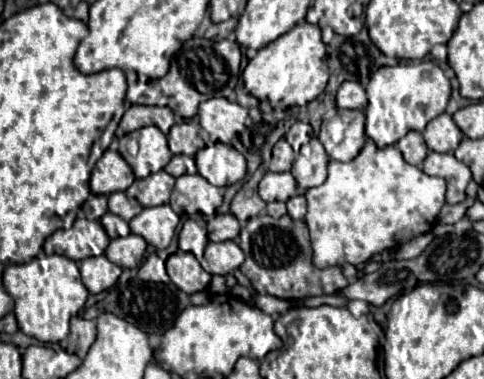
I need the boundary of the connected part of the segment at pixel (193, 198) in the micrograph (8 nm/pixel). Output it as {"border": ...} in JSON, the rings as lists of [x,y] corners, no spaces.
{"border":[[[199,174],[179,176],[171,194],[171,208],[177,214],[185,212],[189,216],[195,212],[211,216],[221,206],[221,202],[223,202],[223,188],[209,184]]]}

